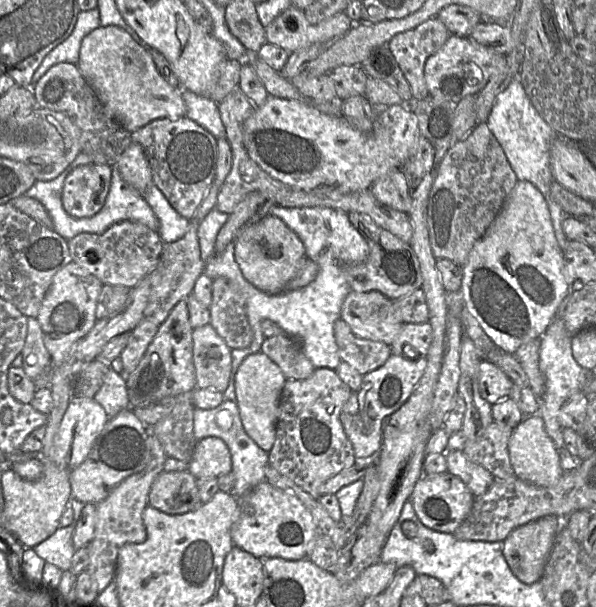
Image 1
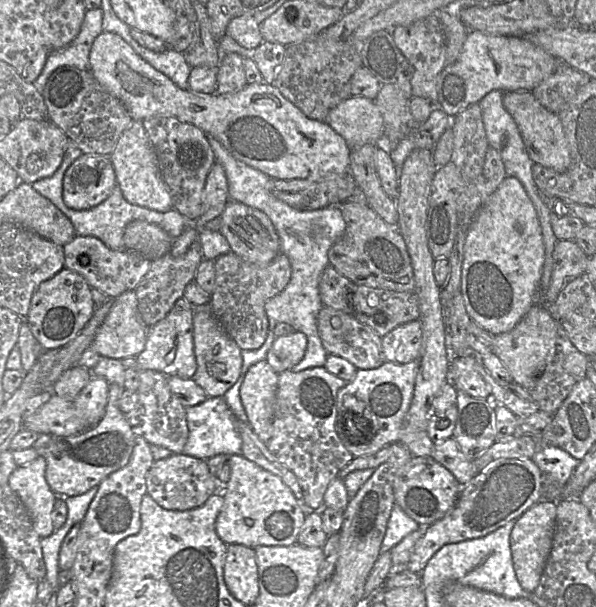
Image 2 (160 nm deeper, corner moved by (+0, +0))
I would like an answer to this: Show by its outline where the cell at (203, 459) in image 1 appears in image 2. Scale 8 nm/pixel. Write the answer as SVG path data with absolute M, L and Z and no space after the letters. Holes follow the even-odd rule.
M242 454L228 456L227 463L231 467L231 475L229 481L219 488L224 498L224 505L215 522L219 538L227 545L241 544L253 549L262 545L288 546L297 543L307 509L291 489L279 476L260 467Z

